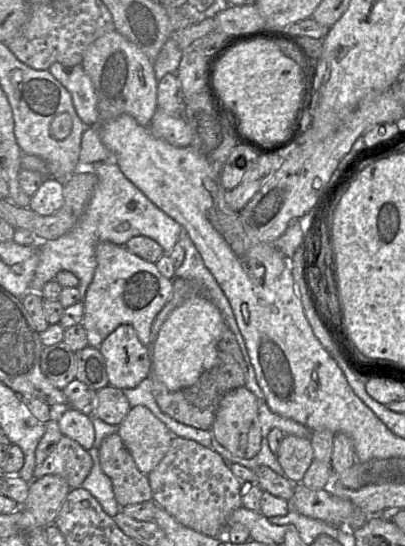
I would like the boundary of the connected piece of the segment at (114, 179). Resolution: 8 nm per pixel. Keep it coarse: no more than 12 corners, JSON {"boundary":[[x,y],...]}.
{"boundary":[[114,161],[71,231],[39,241],[30,283],[41,292],[59,271],[79,280],[83,303],[100,242],[147,236],[170,254],[182,226]]}

